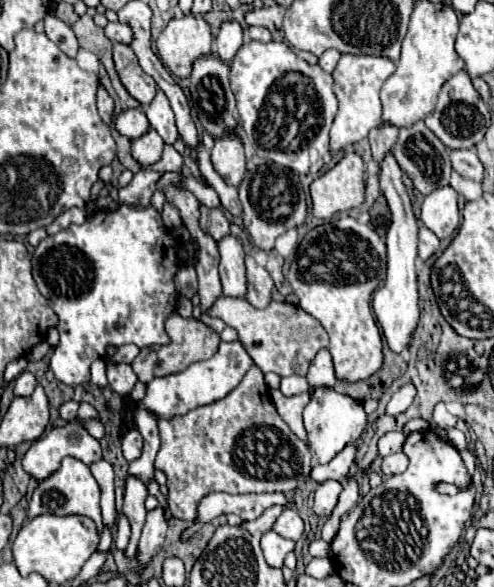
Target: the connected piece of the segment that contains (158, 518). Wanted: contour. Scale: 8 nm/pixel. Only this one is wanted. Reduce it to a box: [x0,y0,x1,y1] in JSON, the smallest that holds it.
[139,505,167,563]

